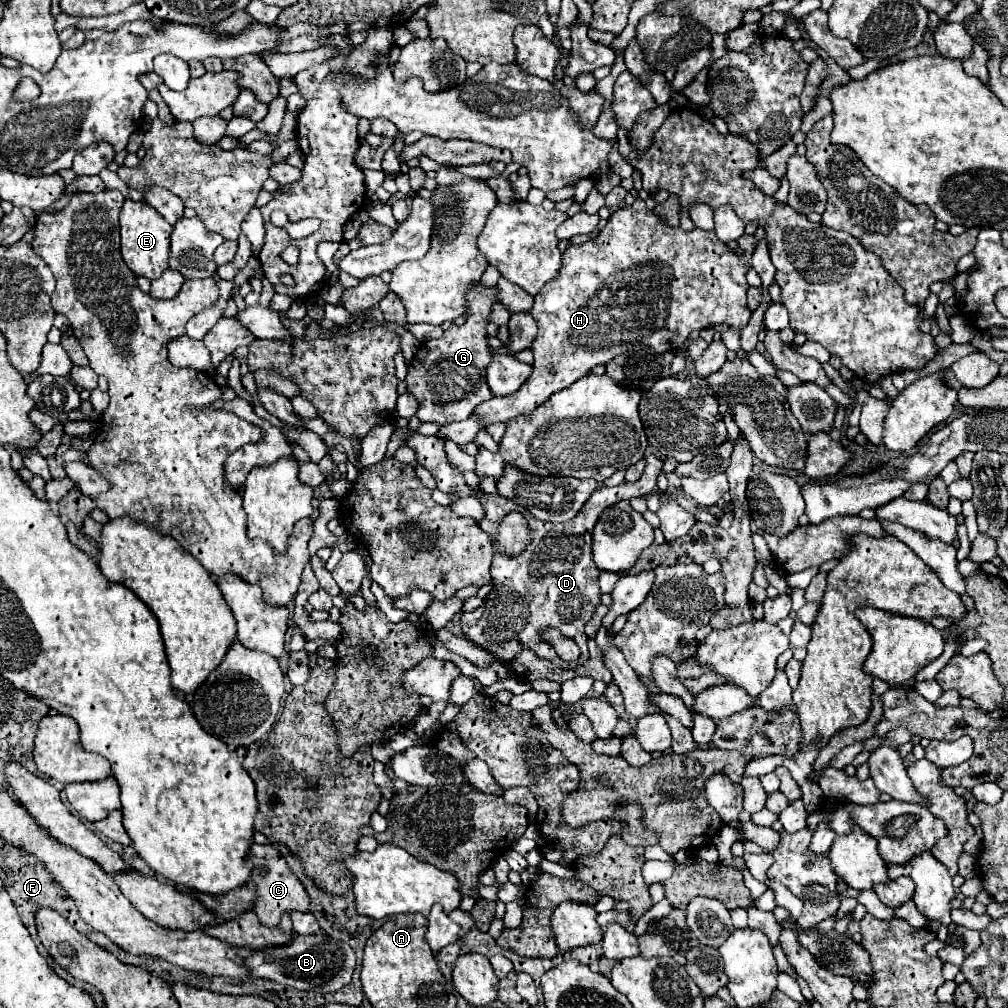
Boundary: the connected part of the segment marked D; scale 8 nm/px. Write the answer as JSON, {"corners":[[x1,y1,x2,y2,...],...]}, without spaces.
{"corners":[[651,454,651,456,645,458,645,462,647,462,645,464,645,472,643,472,643,476,635,484,623,482,623,484,613,486,613,488,597,488,597,492,593,492,593,496,587,500,587,504,579,512,579,516,575,516,575,520,571,520,571,522,565,522,565,524,543,522,543,520,537,520,535,516,531,516,527,510,523,510,519,506,513,506,521,514,525,514,525,518,527,518,527,524,529,524,529,530,531,530,531,544,519,554,519,558,508,558,502,554,495,553,490,569,491,580,495,582,495,588,485,598,485,606,481,606,481,608,477,608,473,612,461,614,463,634,469,640,485,646,489,652,493,652,495,656,499,656,503,660,513,660,519,654,521,648,533,648,535,646,533,650,541,658,547,658,547,660,563,666,563,660,555,654,555,650,551,648,551,644,545,642,539,636,539,630,557,628,565,638,571,638,571,640,577,642,577,646,581,648,581,656,579,656,577,664,583,664,589,658,587,636,585,636,585,630,583,628,591,620,595,608,601,604,601,590,599,590,599,584,597,584,599,568,591,560,593,558,591,556,591,532,593,532,593,526,595,526,599,514,609,504,615,504,619,500,631,500,631,498,639,498,639,496,649,496,655,490,657,476,661,474,661,468,663,468,663,460]]}

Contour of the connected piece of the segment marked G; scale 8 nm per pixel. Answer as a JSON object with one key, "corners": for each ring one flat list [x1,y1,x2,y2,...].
{"corners":[[475,284,469,290,469,308,465,312,467,322,463,326,451,326,445,330,443,338,427,340,419,344,419,350,407,372,407,392,413,394,419,402,417,418,421,422,437,422,441,426,451,422,467,420,473,408,485,400,491,400,491,392,485,380,485,368,493,358,487,346,487,316,491,306,497,302,495,288,485,288]]}

